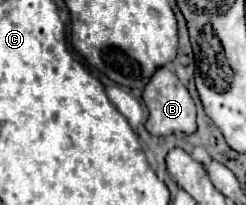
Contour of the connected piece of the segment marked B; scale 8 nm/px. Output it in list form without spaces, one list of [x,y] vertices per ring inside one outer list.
[[[162,67],[154,73],[154,79],[144,89],[144,103],[150,111],[150,117],[146,121],[146,129],[152,135],[172,135],[172,133],[194,133],[196,131],[196,105],[190,97],[188,89],[180,83],[174,71]]]

